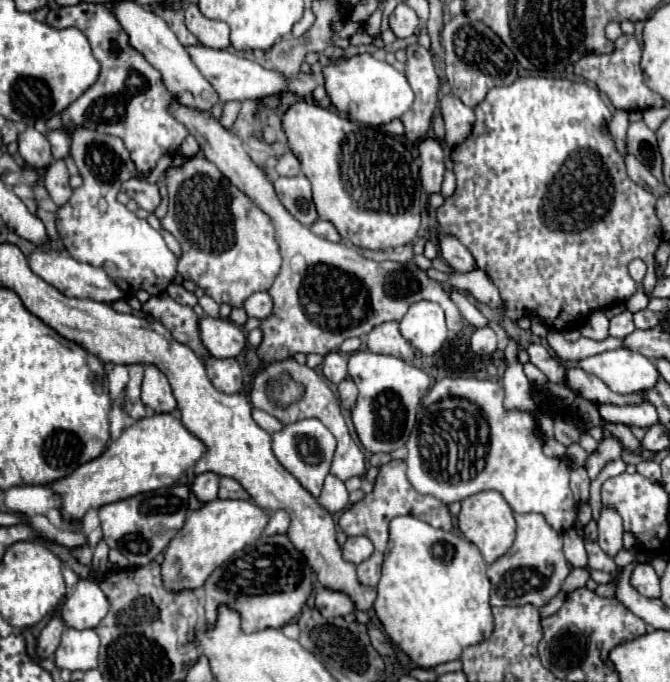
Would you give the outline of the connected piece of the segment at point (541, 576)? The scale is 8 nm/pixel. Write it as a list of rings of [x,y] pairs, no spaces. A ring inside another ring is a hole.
[[[516,514],[516,540],[512,548],[488,568],[492,582],[490,606],[546,606],[562,588],[570,574],[568,560],[562,552],[562,534],[556,532],[540,514]]]

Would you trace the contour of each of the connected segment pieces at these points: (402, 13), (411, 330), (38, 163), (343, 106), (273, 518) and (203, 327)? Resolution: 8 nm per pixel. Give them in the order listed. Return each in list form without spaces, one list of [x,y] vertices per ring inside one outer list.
[[[400,2],[394,12],[390,14],[388,18],[388,24],[392,28],[392,32],[398,36],[398,38],[408,38],[416,32],[418,28],[418,16],[416,12],[406,4],[406,2]]]
[[[426,300],[412,304],[400,320],[400,334],[424,356],[436,354],[448,338],[444,310]]]
[[[26,128],[18,136],[18,152],[34,170],[44,170],[54,162],[48,138],[34,128]]]
[[[354,54],[350,58],[332,62],[324,66],[322,74],[332,104],[342,116],[348,116],[352,122],[370,126],[386,124],[394,118],[400,118],[414,102],[414,94],[404,72],[398,72],[394,66],[374,58],[372,54]]]
[[[274,510],[274,512],[270,512],[270,520],[268,520],[266,528],[264,528],[264,534],[268,534],[268,536],[286,534],[288,526],[290,526],[288,512],[286,510]]]
[[[204,316],[198,320],[200,340],[212,358],[234,358],[246,344],[246,334],[228,318]]]

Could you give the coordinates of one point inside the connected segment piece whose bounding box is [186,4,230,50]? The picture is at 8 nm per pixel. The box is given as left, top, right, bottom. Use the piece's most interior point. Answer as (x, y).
(213, 33)

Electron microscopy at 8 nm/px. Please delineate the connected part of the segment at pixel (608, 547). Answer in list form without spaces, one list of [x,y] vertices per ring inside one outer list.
[[[602,508],[602,514],[598,518],[598,544],[610,558],[616,558],[616,554],[624,550],[622,536],[624,528],[620,516],[608,508]]]

